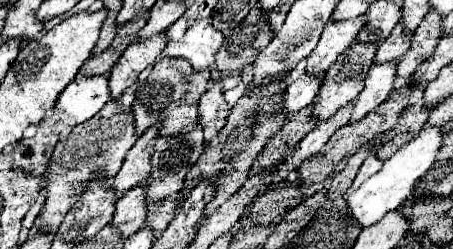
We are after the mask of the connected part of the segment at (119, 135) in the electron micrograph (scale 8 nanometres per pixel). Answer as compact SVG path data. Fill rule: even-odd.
M109 101L87 123L75 125L75 129L71 129L71 133L57 143L51 155L53 163L49 163L49 167L43 173L41 191L45 191L45 203L33 231L37 229L41 233L45 231L55 233L65 213L77 203L79 195L83 195L83 191L87 189L87 179L91 179L95 171L107 171L107 179L113 177L119 171L127 151L133 147L135 141L137 137L133 129L133 113L129 107L123 107L119 101ZM83 153L85 153L85 159L83 159Z

